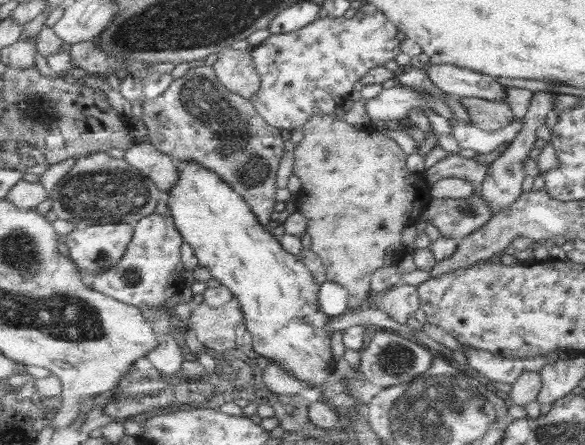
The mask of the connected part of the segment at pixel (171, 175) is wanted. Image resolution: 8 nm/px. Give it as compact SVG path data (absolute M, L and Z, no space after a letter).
M148 136L140 141L125 151L125 161L152 178L160 190L170 193L172 186L178 182L178 163L152 145Z

